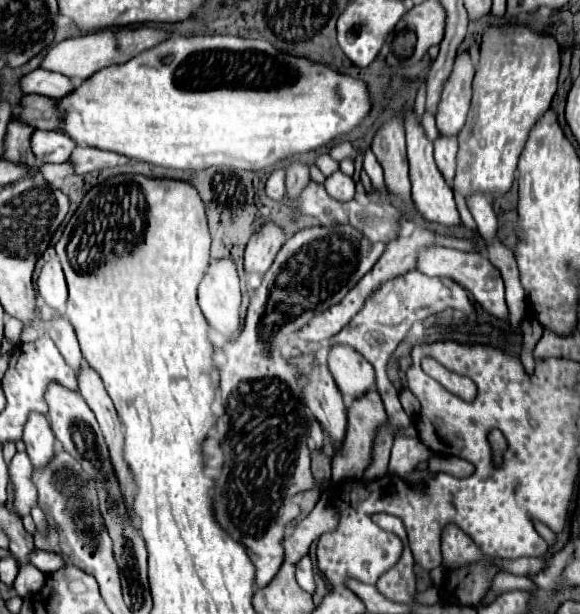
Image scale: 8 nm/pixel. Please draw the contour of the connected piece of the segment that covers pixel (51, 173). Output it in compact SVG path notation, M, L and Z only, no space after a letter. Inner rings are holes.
M71 161L63 164L44 163L40 166L39 172L49 182L49 186L55 189L60 189L63 185L63 178L71 174L73 164Z

